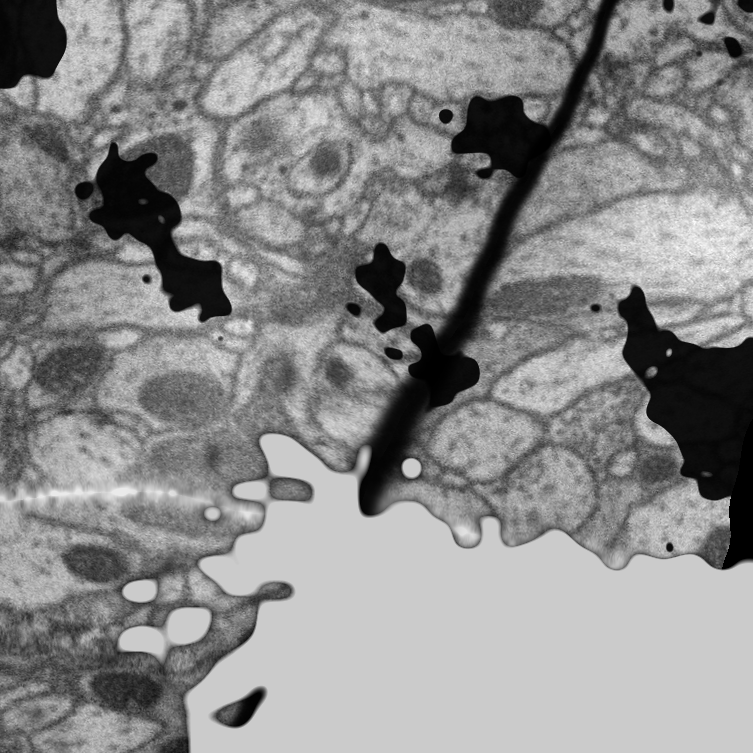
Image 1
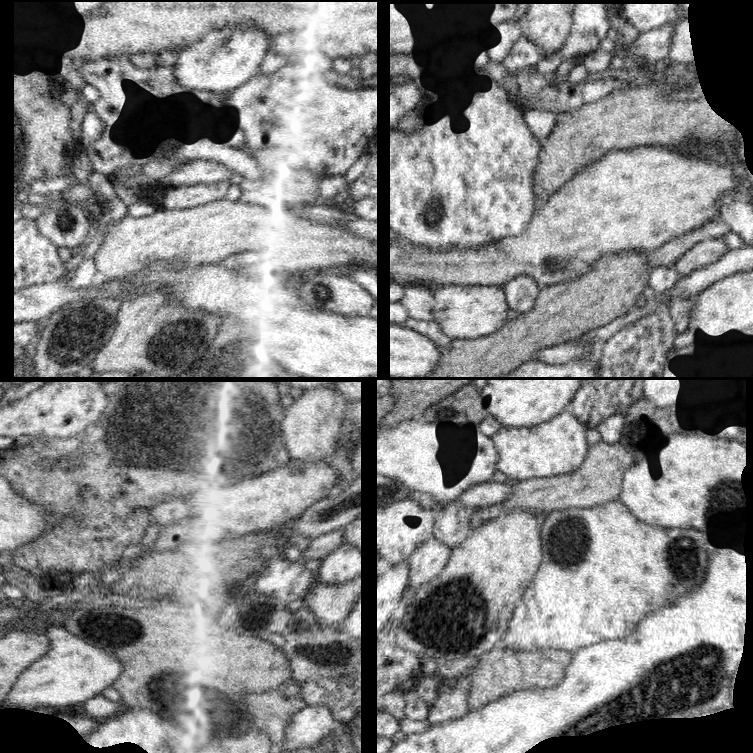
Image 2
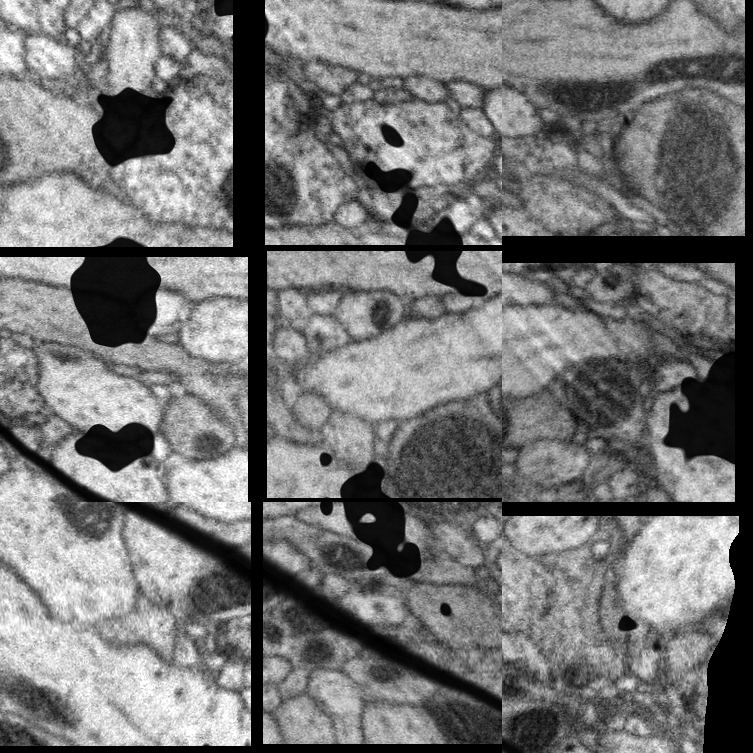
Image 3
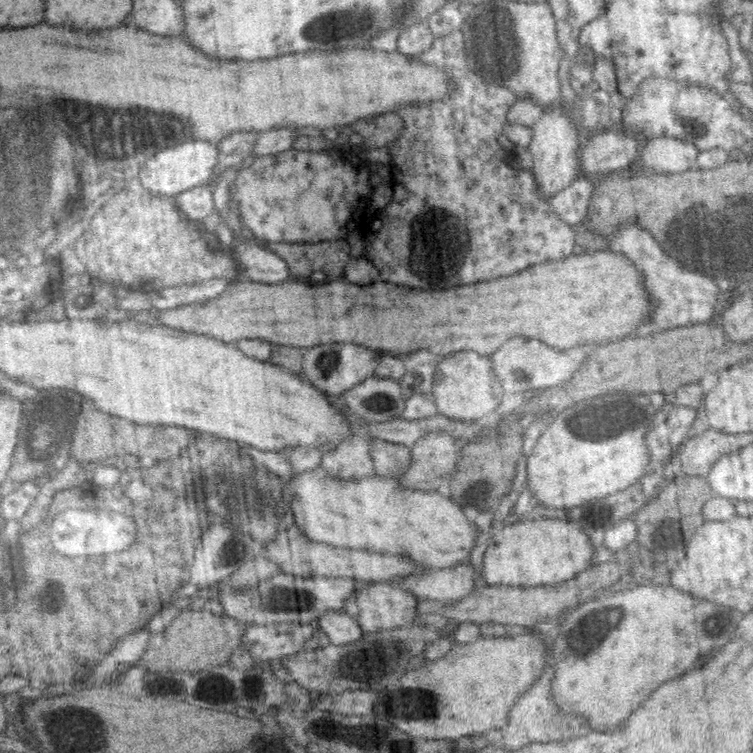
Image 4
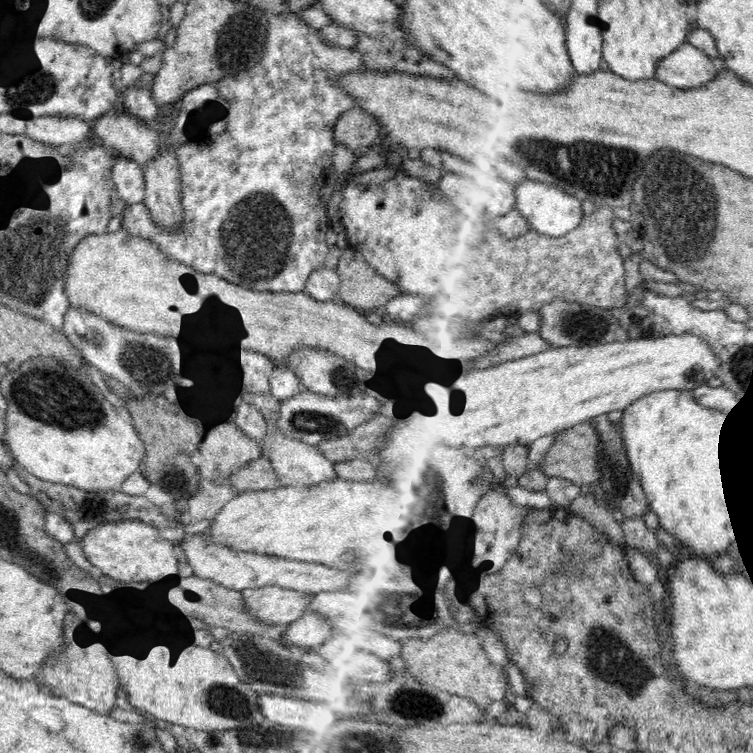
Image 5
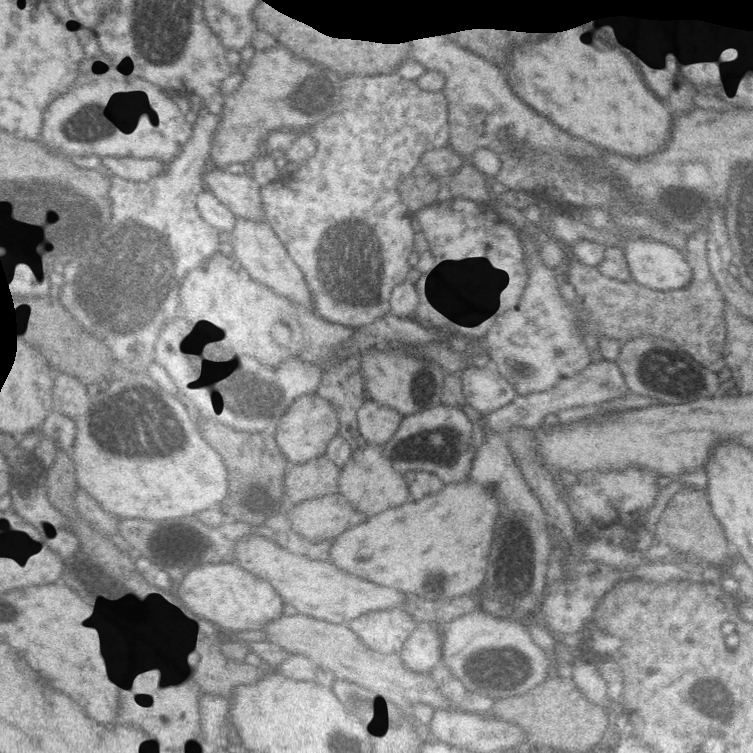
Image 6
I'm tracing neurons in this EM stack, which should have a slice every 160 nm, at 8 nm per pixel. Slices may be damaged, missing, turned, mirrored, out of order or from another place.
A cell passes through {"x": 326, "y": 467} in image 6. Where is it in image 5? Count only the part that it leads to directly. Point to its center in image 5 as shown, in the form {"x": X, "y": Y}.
{"x": 225, "y": 448}

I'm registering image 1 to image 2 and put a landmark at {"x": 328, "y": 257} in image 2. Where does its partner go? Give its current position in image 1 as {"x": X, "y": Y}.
{"x": 329, "y": 315}

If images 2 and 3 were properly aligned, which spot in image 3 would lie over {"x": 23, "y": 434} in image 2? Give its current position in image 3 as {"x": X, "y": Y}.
{"x": 585, "y": 494}

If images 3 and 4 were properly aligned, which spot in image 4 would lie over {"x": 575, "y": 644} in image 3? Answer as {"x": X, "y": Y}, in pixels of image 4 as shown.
{"x": 66, "y": 647}

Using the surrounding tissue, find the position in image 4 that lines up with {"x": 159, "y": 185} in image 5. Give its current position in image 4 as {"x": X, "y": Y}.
{"x": 538, "y": 199}

